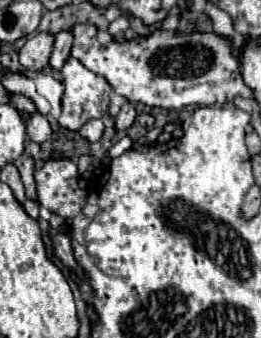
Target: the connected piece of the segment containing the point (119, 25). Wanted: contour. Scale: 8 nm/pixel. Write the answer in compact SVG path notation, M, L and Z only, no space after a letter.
M119 16L117 20L113 20L113 22L109 24L109 34L111 34L115 40L121 40L127 30L129 30L129 20L127 20L127 16Z

